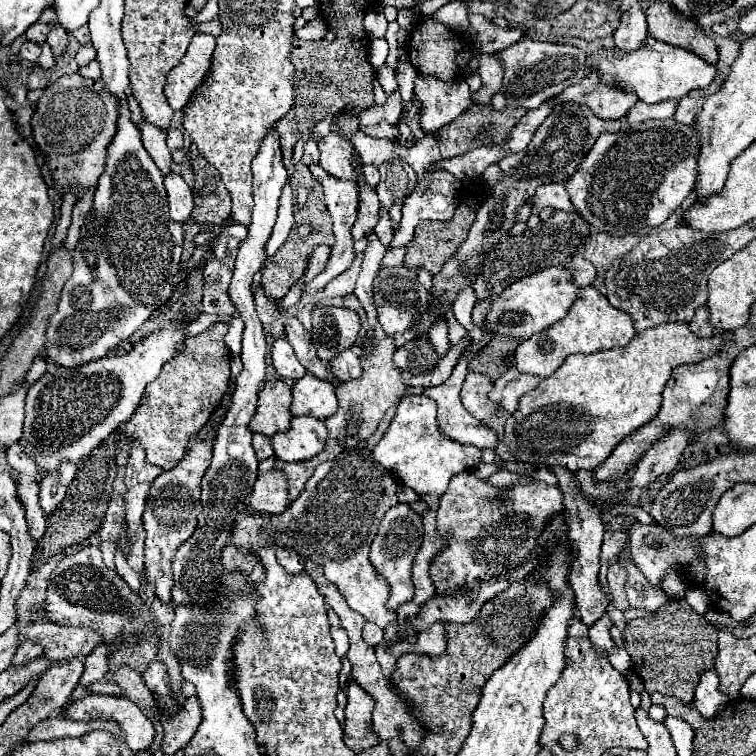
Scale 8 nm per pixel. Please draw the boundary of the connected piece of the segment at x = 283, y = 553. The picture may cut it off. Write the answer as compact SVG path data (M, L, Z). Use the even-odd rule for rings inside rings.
M274 546L274 550L276 550L278 562L286 568L286 572L298 574L304 570L304 560L302 560L302 556L298 556L298 552L294 552L290 548L282 548L282 546Z

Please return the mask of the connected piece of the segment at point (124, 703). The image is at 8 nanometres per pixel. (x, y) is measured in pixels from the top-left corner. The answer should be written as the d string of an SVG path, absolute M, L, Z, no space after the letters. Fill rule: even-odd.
M88 694L82 700L76 700L66 710L66 716L72 720L114 720L124 730L126 744L134 752L148 750L154 740L154 724L142 714L142 710L128 698L118 696L100 696Z

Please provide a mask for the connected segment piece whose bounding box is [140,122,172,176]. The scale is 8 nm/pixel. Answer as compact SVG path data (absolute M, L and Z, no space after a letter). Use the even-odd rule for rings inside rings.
M142 122L140 130L142 130L140 134L142 134L142 144L144 144L146 152L150 154L154 164L162 170L162 174L168 176L172 172L172 154L166 146L164 132L152 124L146 124L146 122Z

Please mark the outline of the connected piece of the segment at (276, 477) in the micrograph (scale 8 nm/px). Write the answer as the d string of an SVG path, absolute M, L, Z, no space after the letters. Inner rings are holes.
M270 470L258 476L248 510L254 514L280 514L288 506L286 476L278 470Z

